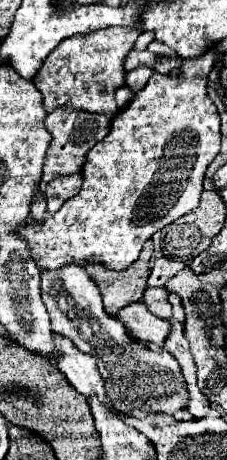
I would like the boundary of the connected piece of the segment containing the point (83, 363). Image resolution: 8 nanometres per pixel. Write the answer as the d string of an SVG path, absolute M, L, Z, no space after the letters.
M53 335L53 341L59 347L59 357L55 357L55 365L57 369L69 379L69 383L85 397L97 395L101 399L101 403L109 405L109 399L105 395L105 383L97 371L97 363L93 361L93 357L81 353L73 343L69 343L69 339Z

